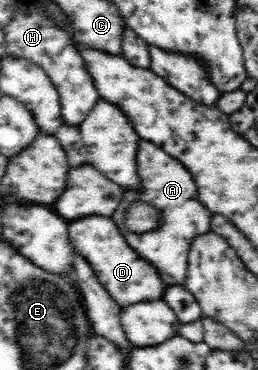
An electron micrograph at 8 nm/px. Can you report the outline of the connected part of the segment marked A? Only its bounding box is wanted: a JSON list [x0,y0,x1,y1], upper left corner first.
[112,139,213,284]

